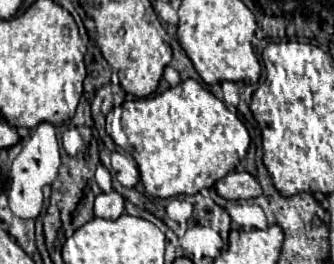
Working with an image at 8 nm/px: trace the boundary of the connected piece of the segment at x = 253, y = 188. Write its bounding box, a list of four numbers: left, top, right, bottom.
[214,171,262,201]

